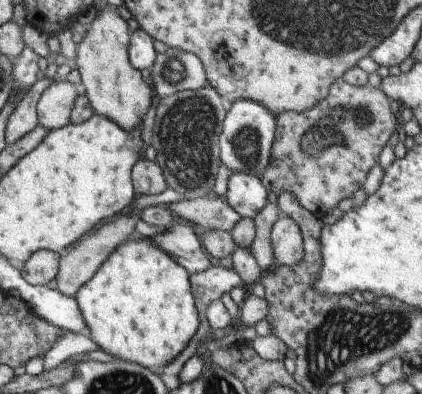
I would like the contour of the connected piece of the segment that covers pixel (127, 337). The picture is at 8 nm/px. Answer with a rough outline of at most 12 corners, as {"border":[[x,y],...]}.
{"border":[[143,236],[77,292],[100,350],[155,372],[202,322]]}

